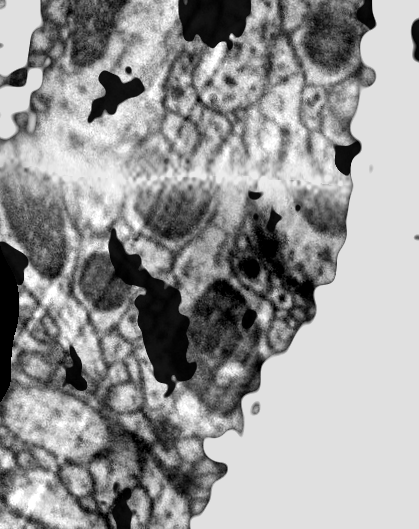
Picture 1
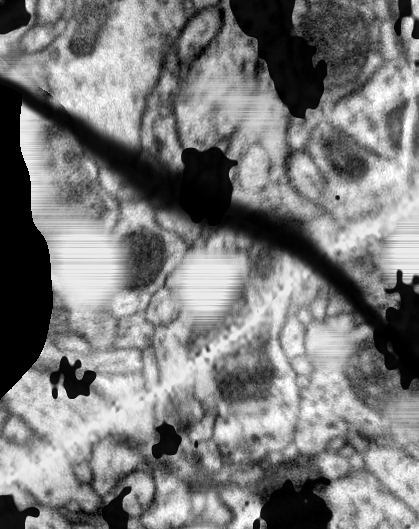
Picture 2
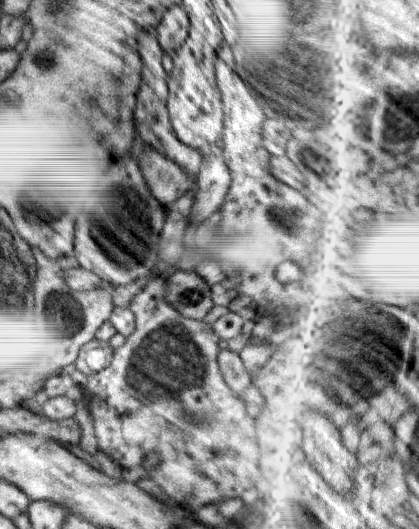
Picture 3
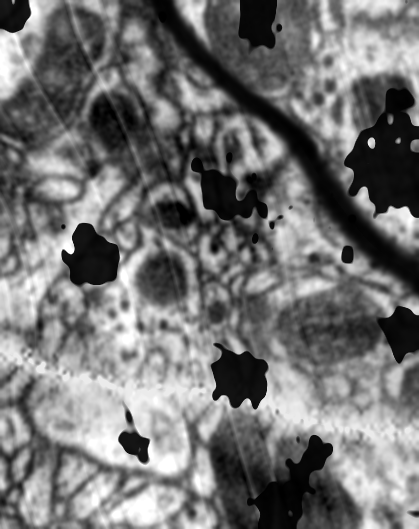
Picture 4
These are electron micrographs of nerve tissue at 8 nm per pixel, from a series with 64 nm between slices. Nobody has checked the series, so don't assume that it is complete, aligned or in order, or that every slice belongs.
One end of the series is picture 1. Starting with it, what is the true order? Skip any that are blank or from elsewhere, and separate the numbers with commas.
1, 2, 3, 4

